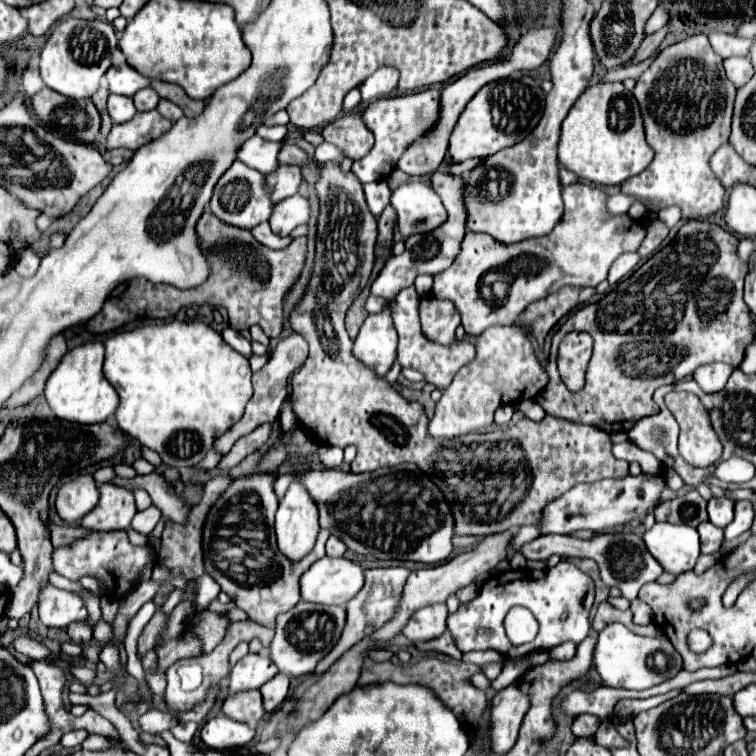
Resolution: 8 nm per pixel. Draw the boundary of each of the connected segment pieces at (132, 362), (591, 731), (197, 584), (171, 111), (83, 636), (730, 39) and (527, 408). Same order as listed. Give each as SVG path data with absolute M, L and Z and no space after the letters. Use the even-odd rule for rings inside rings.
M172 320L172 322L164 322L164 324L154 324L154 322L146 322L146 324L140 324L136 326L134 330L128 330L128 332L118 332L114 336L110 336L106 342L104 342L104 348L106 348L106 360L104 360L104 376L110 380L110 384L116 388L116 392L120 390L120 406L116 410L116 422L118 426L134 440L138 440L142 446L154 450L160 454L164 466L170 466L170 468L190 468L194 464L198 464L206 452L212 448L212 442L222 436L224 432L228 432L238 420L240 416L244 414L244 406L248 404L248 400L252 398L252 382L250 382L250 364L248 360L236 352L234 348L230 348L222 336L216 332L214 328L206 326L204 322L200 320L194 321L178 321Z
M580 714L576 716L576 720L572 722L572 734L576 738L590 738L596 734L600 726L600 718L592 716L592 714Z
M200 576L198 580L194 580L194 600L192 600L192 606L196 608L196 612L204 612L212 600L216 600L220 592L220 586L208 576Z
M160 100L156 110L158 110L164 118L168 118L168 120L172 120L172 122L176 122L176 120L180 120L180 118L184 116L182 110L180 110L176 104L172 104L170 100Z
M76 622L66 628L68 636L76 644L88 644L92 640L92 626L88 622Z
M712 32L710 44L722 58L730 58L730 56L746 56L752 46L752 40L724 32Z
M522 400L518 406L520 406L520 408L522 408L522 412L526 414L526 418L532 418L532 420L542 420L542 418L546 416L544 408L542 408L540 404L536 404L534 400Z

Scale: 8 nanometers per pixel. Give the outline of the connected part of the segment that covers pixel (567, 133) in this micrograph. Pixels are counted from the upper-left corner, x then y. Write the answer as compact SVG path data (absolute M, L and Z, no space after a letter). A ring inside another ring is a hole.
M620 82L586 88L562 122L558 166L574 172L580 180L600 186L622 184L624 180L640 174L652 158L654 152L646 144L636 98Z

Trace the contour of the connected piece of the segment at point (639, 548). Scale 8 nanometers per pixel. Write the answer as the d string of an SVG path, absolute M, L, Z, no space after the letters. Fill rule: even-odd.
M622 530L622 532L610 532L610 534L598 534L592 540L580 540L574 536L560 536L560 534L552 534L552 536L538 536L536 540L524 544L520 548L520 552L528 558L528 560L546 560L552 554L558 554L562 558L592 558L598 562L600 572L602 572L602 580L608 586L618 586L622 596L628 600L634 600L638 590L642 588L642 584L658 580L658 576L662 574L662 566L652 558L652 554L646 550L646 546L642 544L642 538Z

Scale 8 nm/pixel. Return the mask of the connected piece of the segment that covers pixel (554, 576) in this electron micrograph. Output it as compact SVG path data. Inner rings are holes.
M560 560L554 568L544 570L508 570L498 572L490 576L478 596L470 600L468 604L460 606L458 612L448 616L448 630L452 632L452 638L460 652L470 650L496 650L502 656L526 656L536 650L550 650L558 644L564 644L568 640L582 642L590 632L590 608L594 604L594 582L590 576L586 576L582 570L578 570L572 562ZM512 606L526 606L536 620L540 622L538 636L522 646L512 646L510 640L504 634L504 618ZM568 610L568 618L562 620L560 616ZM478 628L492 630L490 634L478 634Z

